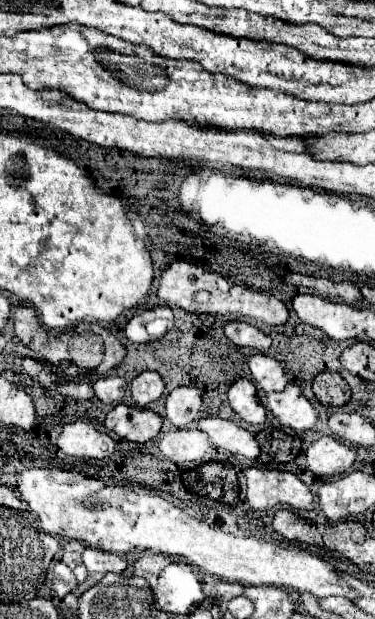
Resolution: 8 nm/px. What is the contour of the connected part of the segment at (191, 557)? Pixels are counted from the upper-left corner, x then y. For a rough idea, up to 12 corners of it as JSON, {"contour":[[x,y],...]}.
{"contour":[[61,469],[17,489],[41,529],[243,585],[357,599],[333,563]]}

